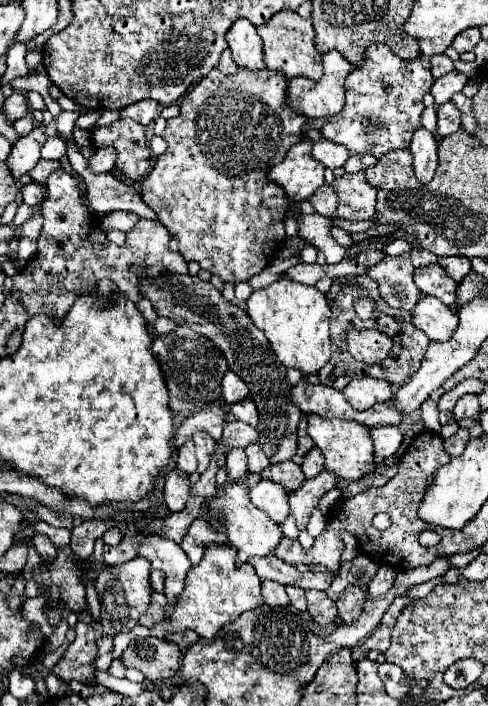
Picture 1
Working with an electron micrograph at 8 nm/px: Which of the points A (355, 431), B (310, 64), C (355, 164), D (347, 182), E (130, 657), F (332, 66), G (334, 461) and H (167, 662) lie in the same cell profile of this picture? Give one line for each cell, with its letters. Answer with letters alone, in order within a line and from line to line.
A G
B
C
D
E H
F

